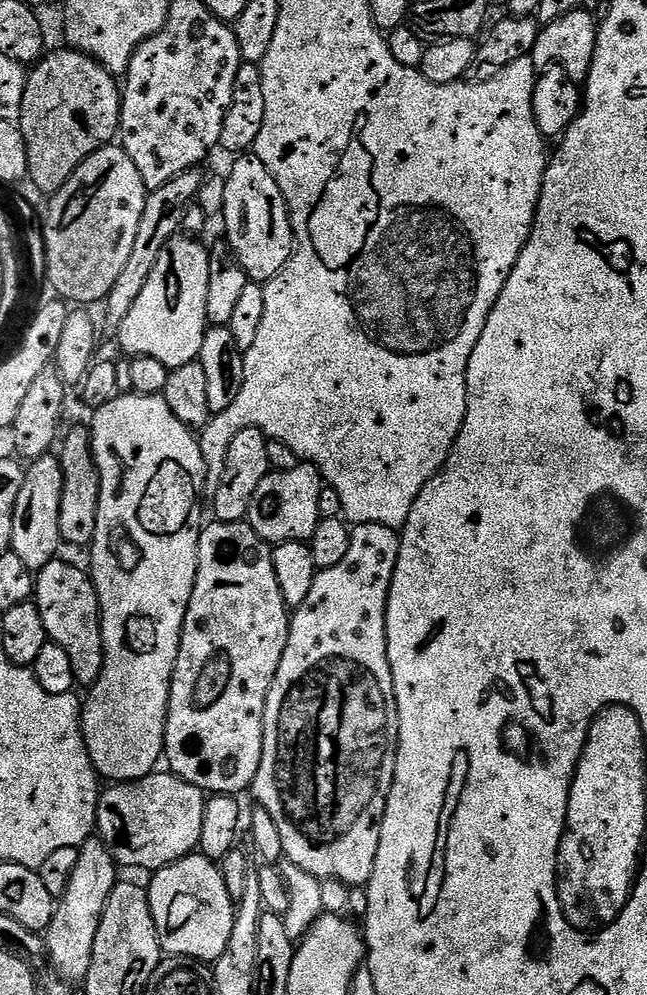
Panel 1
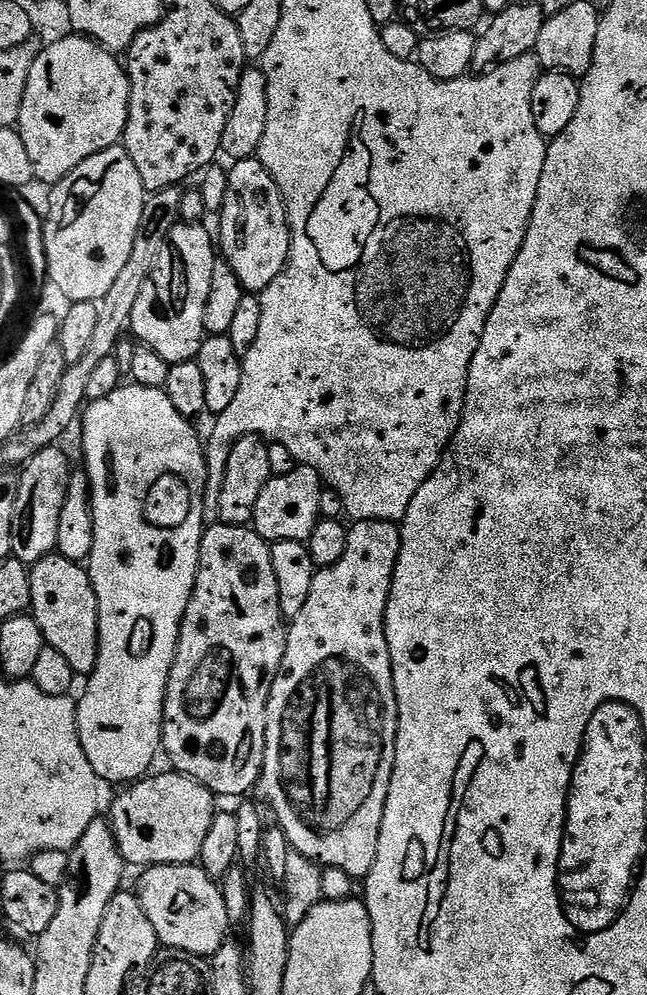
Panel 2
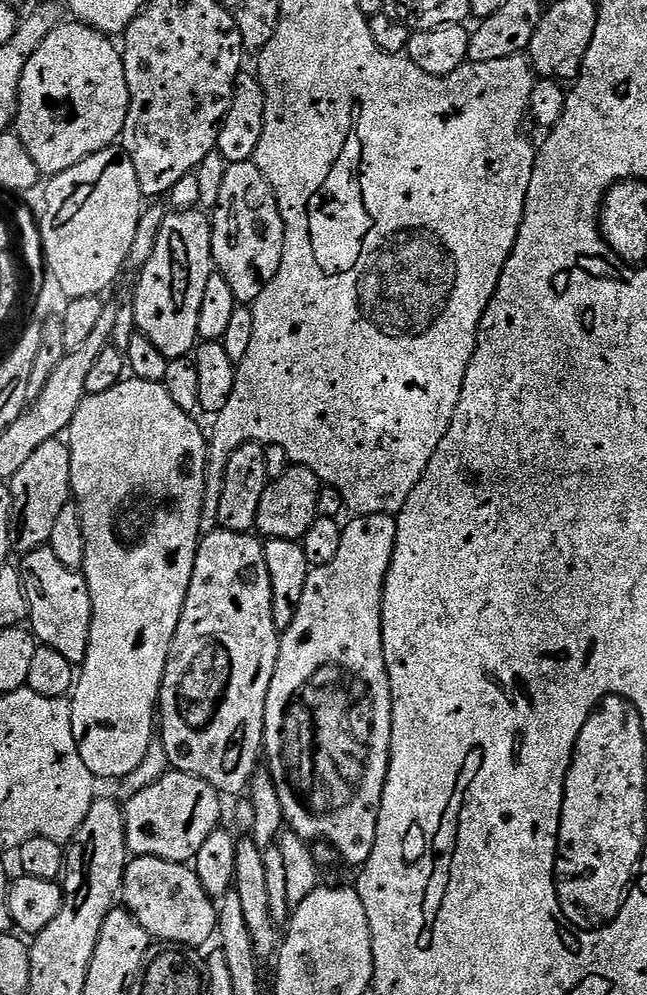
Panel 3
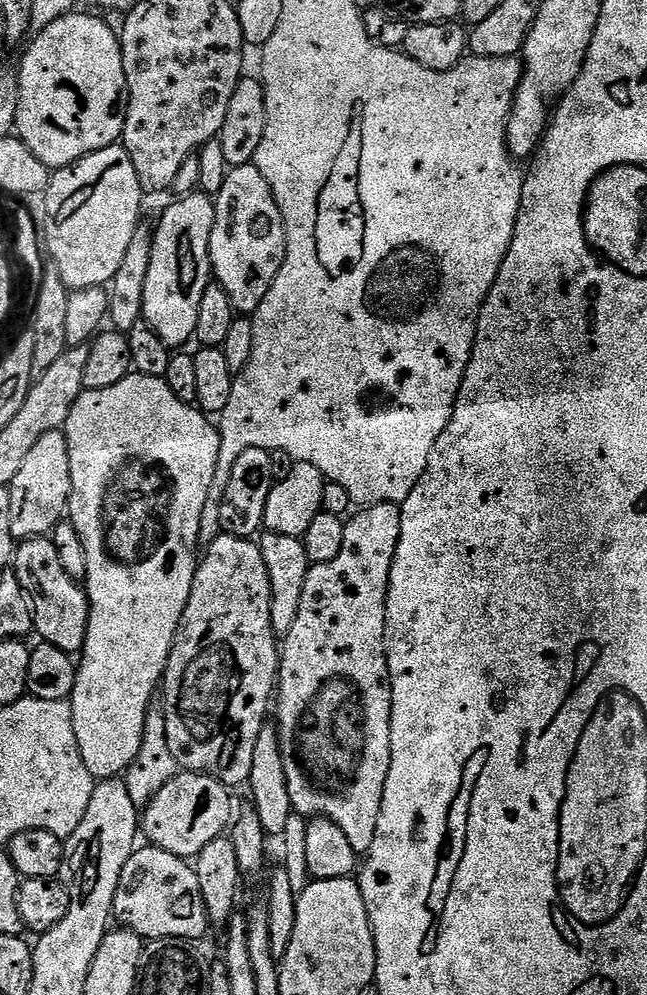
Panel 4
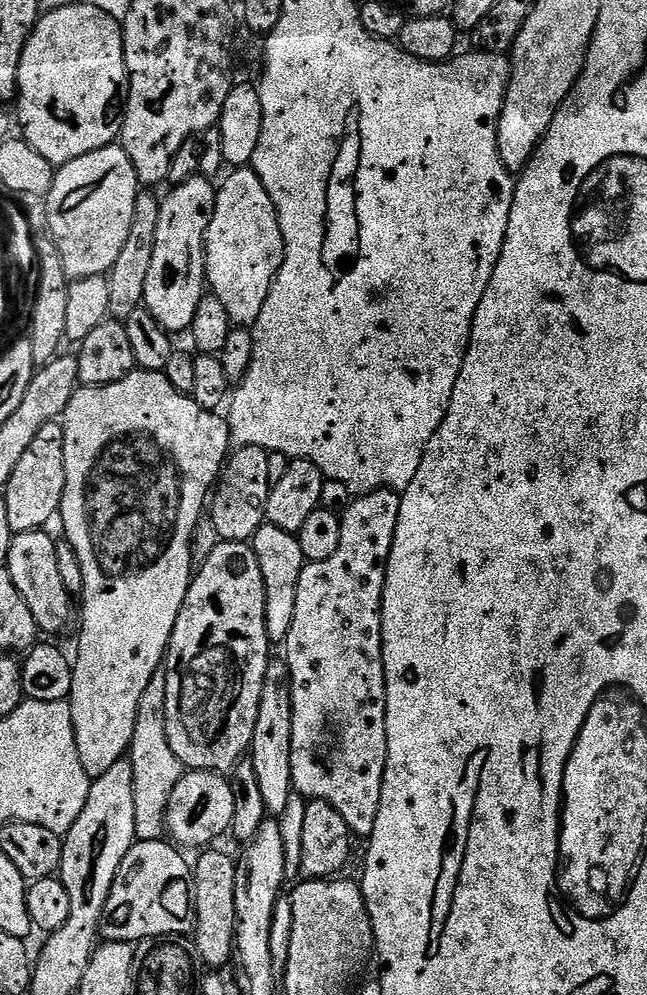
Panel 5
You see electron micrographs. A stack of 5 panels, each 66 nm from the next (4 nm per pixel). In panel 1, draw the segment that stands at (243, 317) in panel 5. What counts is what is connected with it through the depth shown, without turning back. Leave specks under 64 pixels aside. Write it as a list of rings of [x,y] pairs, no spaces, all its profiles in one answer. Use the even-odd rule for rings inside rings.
[[[240,154],[233,160],[236,161],[232,169],[226,172],[226,200],[222,215],[224,228],[228,231],[226,242],[249,281],[267,282],[282,271],[294,251],[288,203],[270,170],[266,170],[255,154]]]

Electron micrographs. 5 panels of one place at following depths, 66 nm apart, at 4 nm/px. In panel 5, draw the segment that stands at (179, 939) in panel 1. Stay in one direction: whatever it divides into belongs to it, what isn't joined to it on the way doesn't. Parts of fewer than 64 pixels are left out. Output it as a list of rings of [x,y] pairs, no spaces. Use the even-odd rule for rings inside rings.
[[[137,839],[126,854],[126,858],[122,858],[122,866],[118,866],[112,893],[100,919],[99,939],[101,941],[139,942],[153,938],[180,938],[193,931],[196,923],[196,909],[192,895],[193,869],[190,867],[189,861],[188,864],[184,861],[183,855],[185,856],[185,853],[179,847],[169,843],[167,839]]]

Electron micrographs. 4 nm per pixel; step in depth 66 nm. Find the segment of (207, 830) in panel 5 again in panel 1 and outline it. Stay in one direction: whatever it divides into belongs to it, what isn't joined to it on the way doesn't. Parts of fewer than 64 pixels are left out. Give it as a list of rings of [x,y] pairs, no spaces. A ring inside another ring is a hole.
[[[157,770],[140,780],[116,782],[105,787],[100,794],[98,809],[98,836],[108,846],[113,860],[121,869],[149,868],[155,870],[180,860],[183,856],[197,851],[202,838],[202,818],[206,794],[198,786],[186,782],[171,771]]]

